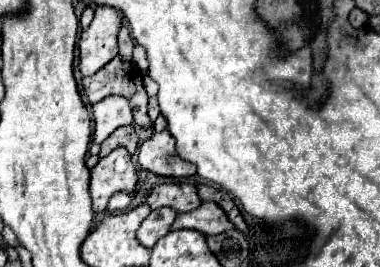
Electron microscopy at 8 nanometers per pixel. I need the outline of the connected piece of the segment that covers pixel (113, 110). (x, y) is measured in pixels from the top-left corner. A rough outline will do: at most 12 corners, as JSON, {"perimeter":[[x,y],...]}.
{"perimeter":[[110,95],[94,105],[94,143],[132,123],[128,99]]}

